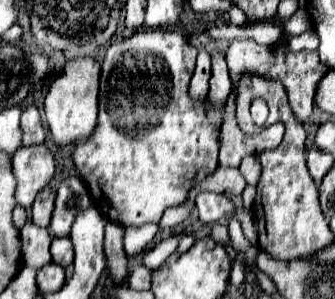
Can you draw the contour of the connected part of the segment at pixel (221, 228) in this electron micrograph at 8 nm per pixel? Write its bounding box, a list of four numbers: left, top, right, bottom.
[210,222,230,244]

